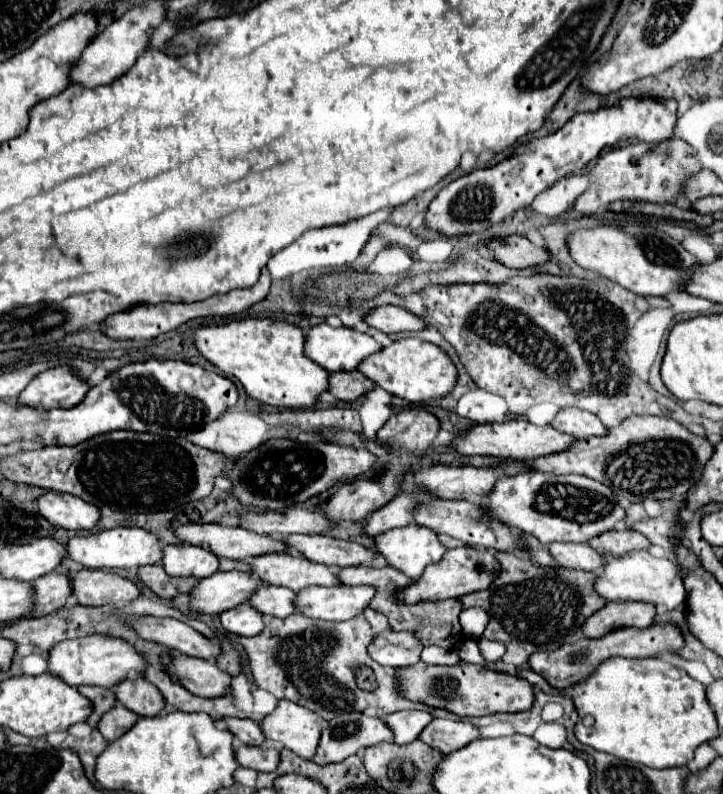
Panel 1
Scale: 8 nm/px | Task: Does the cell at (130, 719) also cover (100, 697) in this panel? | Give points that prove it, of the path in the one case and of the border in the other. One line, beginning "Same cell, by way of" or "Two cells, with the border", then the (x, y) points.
Two cells, with the border (96, 727), (100, 718), (117, 703)

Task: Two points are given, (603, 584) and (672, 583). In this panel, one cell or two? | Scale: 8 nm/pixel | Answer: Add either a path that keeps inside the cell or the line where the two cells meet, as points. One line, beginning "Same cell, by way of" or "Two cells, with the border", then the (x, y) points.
Same cell, by way of (627, 589), (675, 590)

